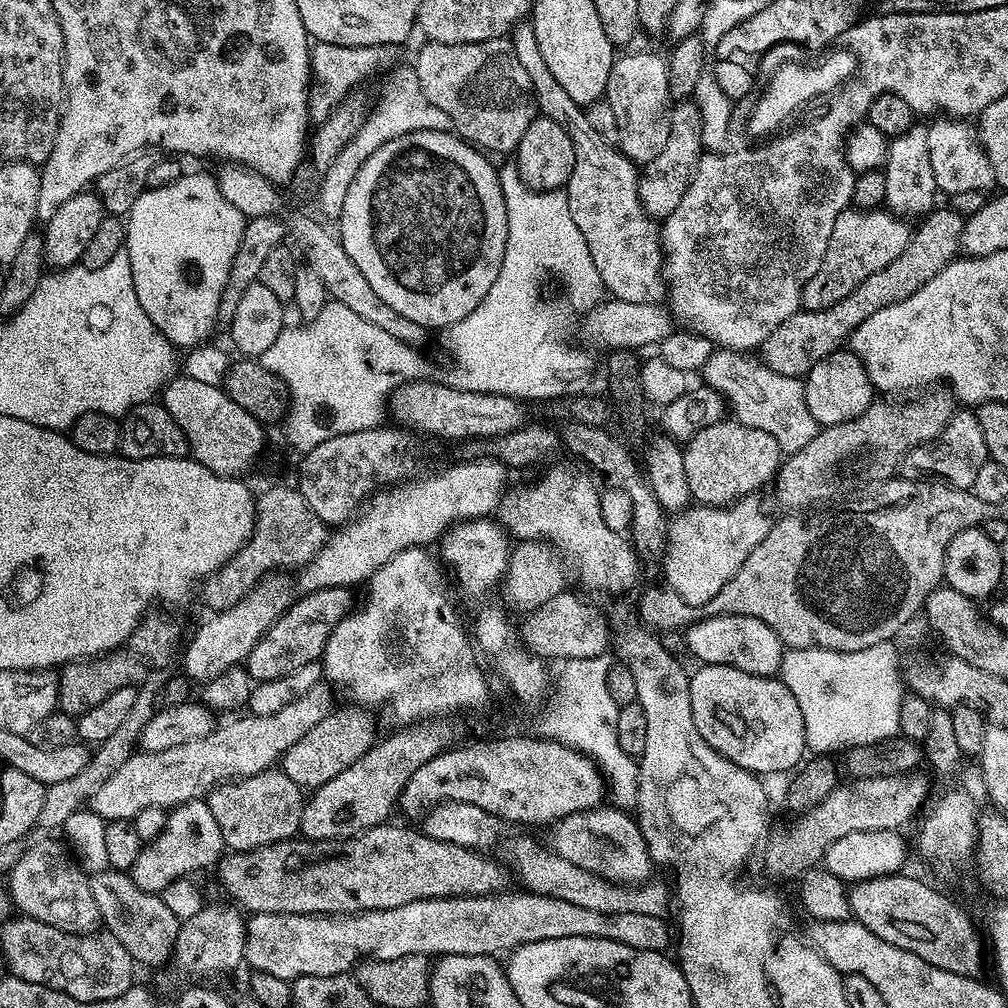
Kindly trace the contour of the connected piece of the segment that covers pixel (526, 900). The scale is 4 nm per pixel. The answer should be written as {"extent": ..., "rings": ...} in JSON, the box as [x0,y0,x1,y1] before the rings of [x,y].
{"extent":[244,890,616,981],"rings":[[[509,890],[491,896],[447,896],[446,898],[426,898],[418,902],[408,902],[406,906],[396,906],[394,910],[370,910],[369,912],[356,912],[352,916],[311,916],[310,914],[262,914],[261,912],[249,915],[246,923],[248,933],[244,943],[244,959],[249,969],[274,974],[274,978],[282,978],[286,981],[297,980],[299,976],[342,976],[351,973],[360,964],[362,958],[392,959],[402,958],[406,954],[426,955],[429,958],[439,958],[441,956],[453,956],[454,954],[470,954],[471,956],[491,956],[499,957],[499,952],[503,954],[511,953],[513,948],[520,948],[530,942],[542,942],[548,938],[564,937],[600,937],[608,940],[608,932],[604,932],[604,920],[616,920],[616,914],[602,914],[600,911],[583,909],[572,902],[565,902],[562,899],[550,898],[549,896],[538,896],[534,892],[527,890]]]}

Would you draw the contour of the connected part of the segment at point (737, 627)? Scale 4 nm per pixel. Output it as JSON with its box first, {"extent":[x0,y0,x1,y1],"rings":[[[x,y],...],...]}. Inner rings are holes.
{"extent":[684,616,786,677],"rings":[[[716,616],[708,617],[687,627],[684,632],[688,642],[688,651],[696,655],[701,665],[721,664],[722,666],[737,667],[766,677],[775,677],[780,671],[780,663],[784,661],[786,645],[780,635],[770,626],[762,624],[758,618],[745,616]]]}

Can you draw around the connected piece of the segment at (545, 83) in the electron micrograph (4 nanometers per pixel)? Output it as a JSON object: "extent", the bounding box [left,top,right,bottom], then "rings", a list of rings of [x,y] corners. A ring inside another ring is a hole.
{"extent":[510,23,666,303],"rings":[[[531,23],[517,24],[510,39],[514,54],[518,54],[518,62],[522,62],[526,74],[530,74],[537,109],[561,124],[566,134],[570,134],[570,142],[574,142],[574,174],[570,174],[566,185],[570,218],[574,218],[574,226],[578,226],[582,238],[586,238],[586,250],[590,250],[590,258],[594,258],[594,270],[598,270],[602,278],[605,293],[622,302],[661,303],[666,296],[661,225],[648,216],[642,206],[637,165],[590,126],[587,111],[576,104],[574,98],[562,90],[554,74],[550,74],[542,59],[542,50],[538,50],[538,38],[534,38]]]}

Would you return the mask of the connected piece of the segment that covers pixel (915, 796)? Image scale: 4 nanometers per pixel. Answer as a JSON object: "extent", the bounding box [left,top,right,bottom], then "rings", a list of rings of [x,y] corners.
{"extent":[766,770,929,880],"rings":[[[913,770],[901,776],[875,776],[848,782],[852,784],[841,783],[821,804],[815,804],[807,812],[799,813],[793,824],[777,832],[775,829],[769,835],[766,841],[769,870],[784,880],[792,880],[795,876],[800,878],[815,869],[823,861],[828,847],[838,838],[846,838],[846,834],[877,832],[887,828],[903,829],[903,824],[910,823],[916,815],[919,817],[929,803],[928,780],[922,773]]]}

